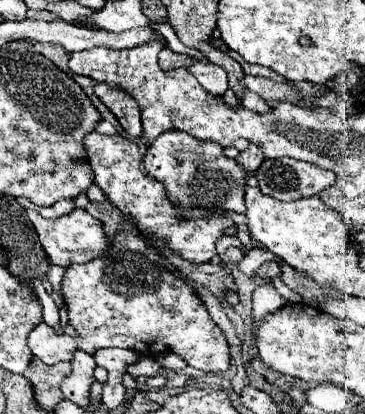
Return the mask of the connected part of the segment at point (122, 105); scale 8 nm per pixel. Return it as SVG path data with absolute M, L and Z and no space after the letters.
M96 83L94 87L96 97L114 113L114 117L120 123L120 129L130 135L130 137L142 137L142 123L140 123L140 109L136 107L136 101L132 101L132 97L128 97L126 93L110 87L110 85L102 85Z

